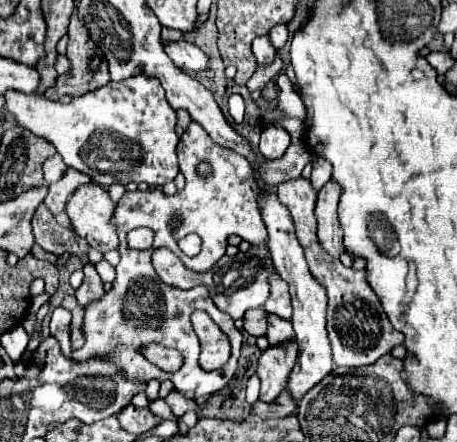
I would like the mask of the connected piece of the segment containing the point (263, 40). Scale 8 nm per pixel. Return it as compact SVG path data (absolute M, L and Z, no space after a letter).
M260 36L252 42L252 52L254 52L254 58L256 58L256 64L258 68L260 66L268 66L274 62L274 48L270 46L270 40L268 36Z

